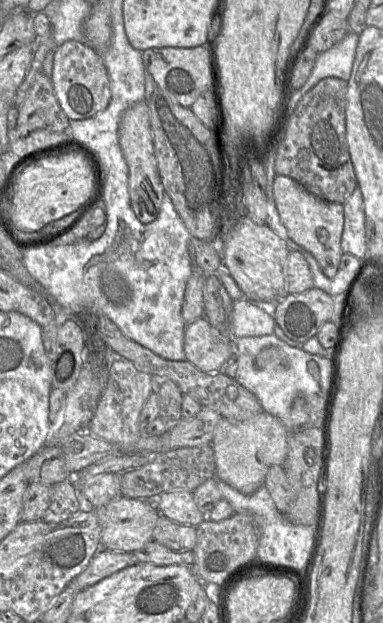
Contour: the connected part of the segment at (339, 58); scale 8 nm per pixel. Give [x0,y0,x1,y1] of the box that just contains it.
[282,32,359,120]

